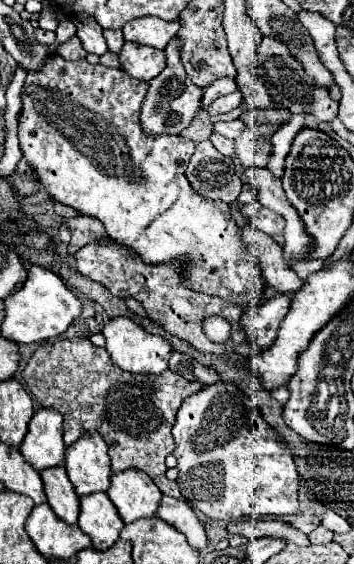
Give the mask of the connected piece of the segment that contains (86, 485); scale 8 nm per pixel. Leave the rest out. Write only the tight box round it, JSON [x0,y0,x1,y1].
[64,432,110,496]

